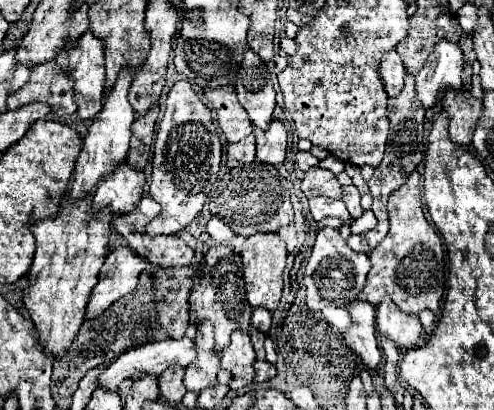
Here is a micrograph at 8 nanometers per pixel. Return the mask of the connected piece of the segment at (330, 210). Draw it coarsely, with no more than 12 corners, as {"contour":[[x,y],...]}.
{"contour":[[326,196],[310,200],[316,222],[336,216],[344,224],[350,220],[342,200]]}

